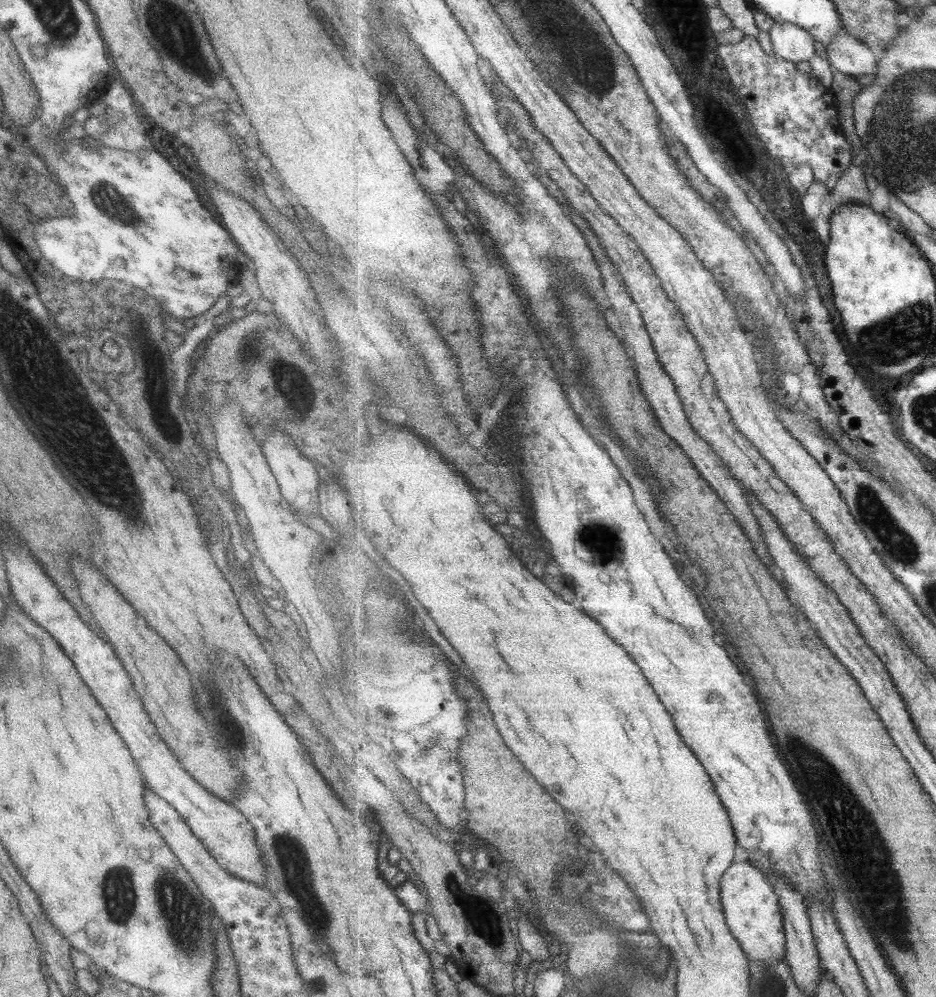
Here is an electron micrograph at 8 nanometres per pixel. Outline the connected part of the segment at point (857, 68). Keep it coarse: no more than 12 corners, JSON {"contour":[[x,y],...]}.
{"contour":[[849,33],[826,49],[831,69],[874,74],[877,58]]}

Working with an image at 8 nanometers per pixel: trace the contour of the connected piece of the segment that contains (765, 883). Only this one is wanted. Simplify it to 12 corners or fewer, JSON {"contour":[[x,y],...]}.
{"contour":[[751,862],[721,878],[721,904],[751,961],[788,950],[780,897]]}

